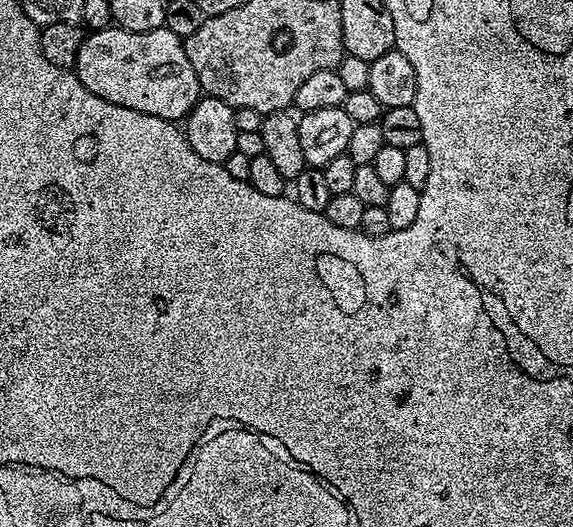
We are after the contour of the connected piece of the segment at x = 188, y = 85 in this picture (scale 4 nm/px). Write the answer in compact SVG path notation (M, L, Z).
M113 24L106 30L93 30L85 37L82 48L78 48L74 73L84 87L94 92L94 96L102 96L102 100L110 100L110 104L134 108L134 112L158 116L167 122L179 123L187 118L194 104L202 97L198 76L190 60L186 60L183 41L165 28L150 32L130 32Z

